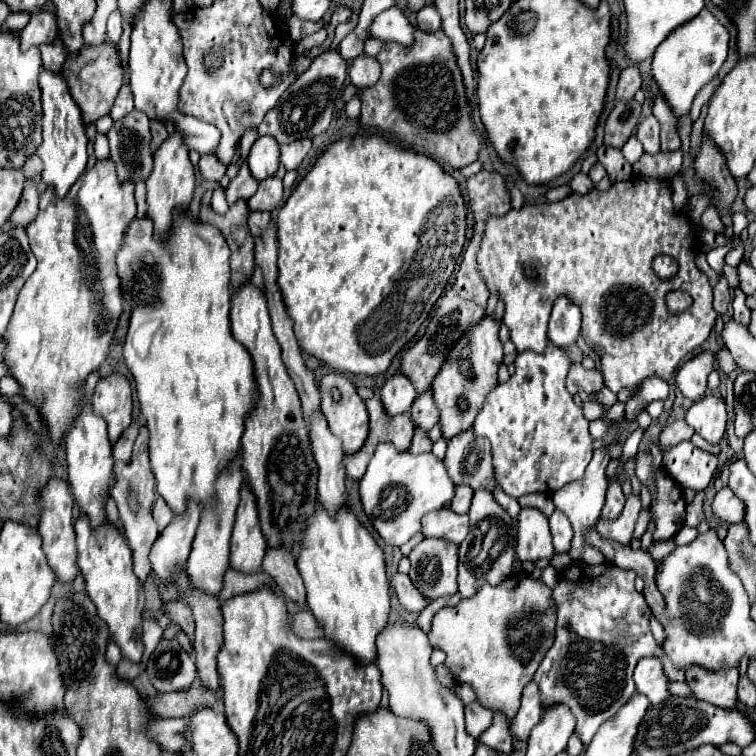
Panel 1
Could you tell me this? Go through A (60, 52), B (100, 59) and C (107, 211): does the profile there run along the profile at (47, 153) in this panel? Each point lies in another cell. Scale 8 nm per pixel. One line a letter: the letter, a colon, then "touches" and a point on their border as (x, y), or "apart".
A: touches (51, 70)
B: touches (73, 98)
C: touches (73, 183)

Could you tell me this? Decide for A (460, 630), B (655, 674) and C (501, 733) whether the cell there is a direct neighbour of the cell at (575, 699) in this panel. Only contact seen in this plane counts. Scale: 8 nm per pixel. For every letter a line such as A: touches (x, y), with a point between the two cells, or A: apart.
A: touches (554, 633)
B: touches (636, 664)
C: apart

